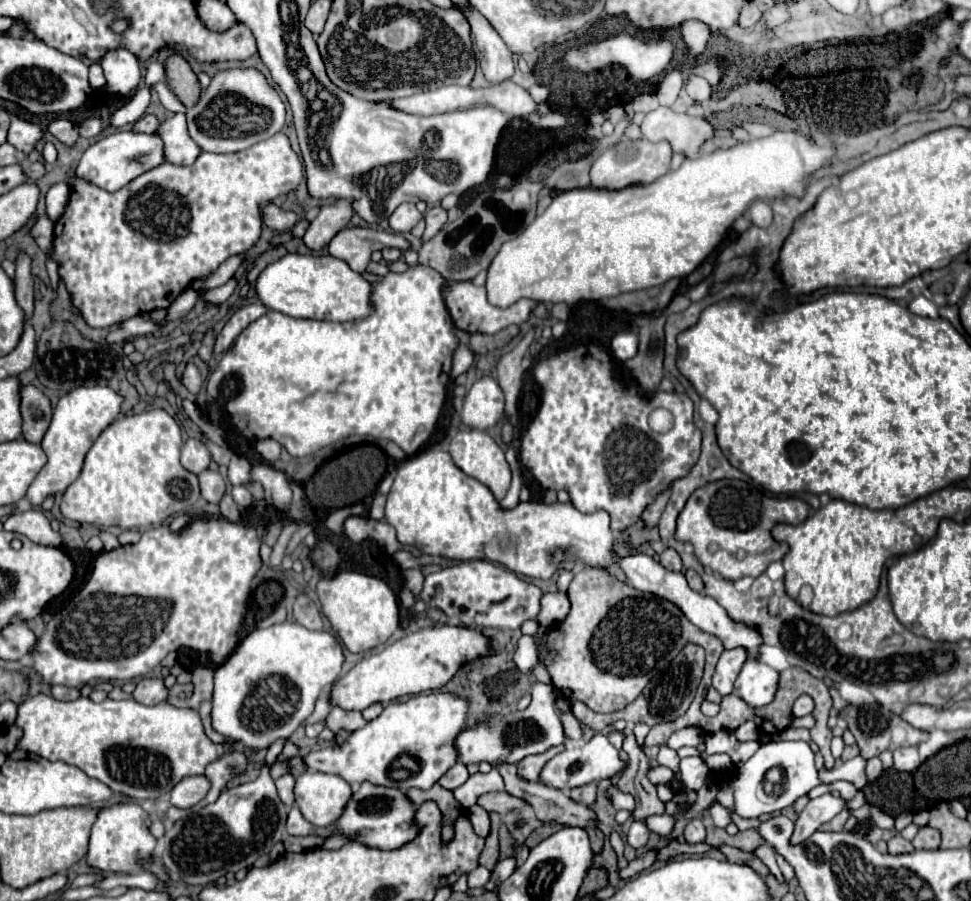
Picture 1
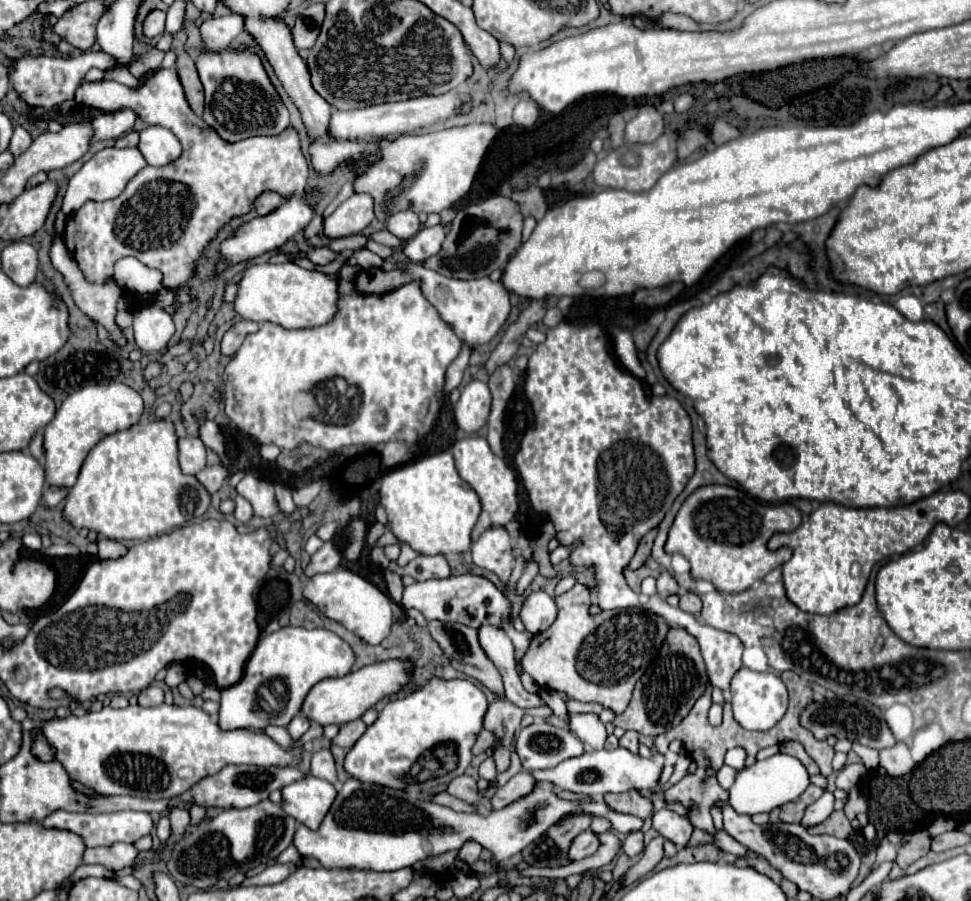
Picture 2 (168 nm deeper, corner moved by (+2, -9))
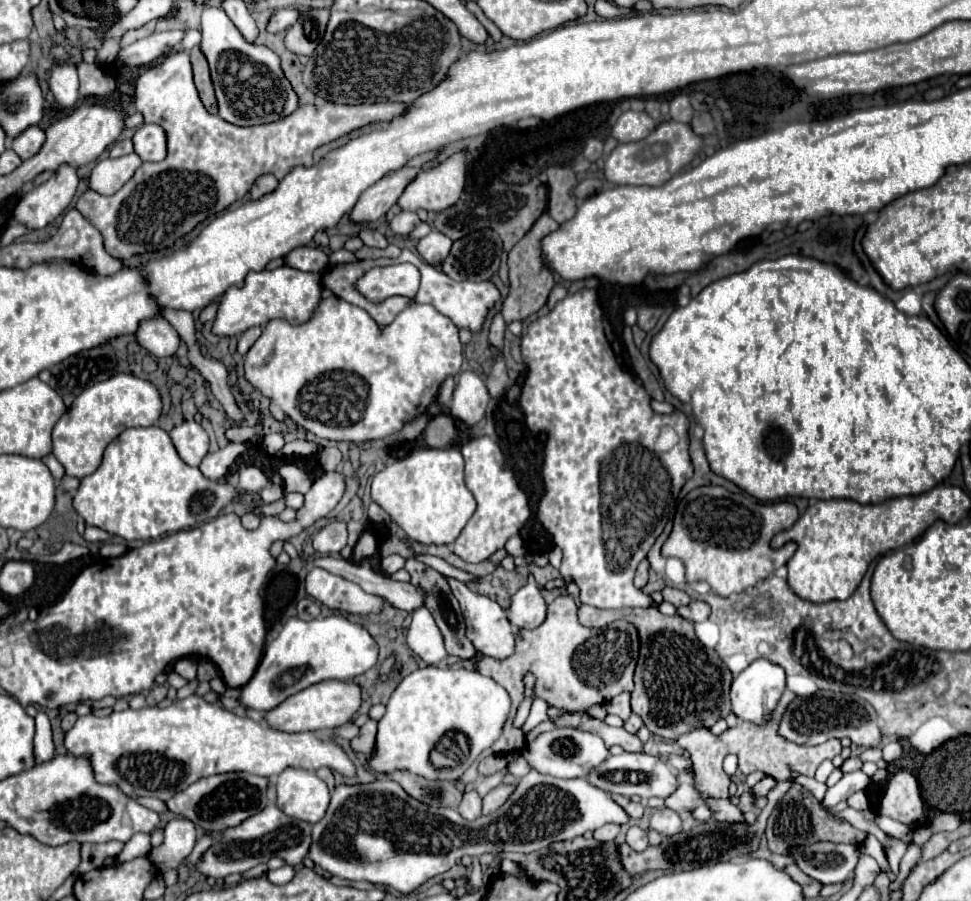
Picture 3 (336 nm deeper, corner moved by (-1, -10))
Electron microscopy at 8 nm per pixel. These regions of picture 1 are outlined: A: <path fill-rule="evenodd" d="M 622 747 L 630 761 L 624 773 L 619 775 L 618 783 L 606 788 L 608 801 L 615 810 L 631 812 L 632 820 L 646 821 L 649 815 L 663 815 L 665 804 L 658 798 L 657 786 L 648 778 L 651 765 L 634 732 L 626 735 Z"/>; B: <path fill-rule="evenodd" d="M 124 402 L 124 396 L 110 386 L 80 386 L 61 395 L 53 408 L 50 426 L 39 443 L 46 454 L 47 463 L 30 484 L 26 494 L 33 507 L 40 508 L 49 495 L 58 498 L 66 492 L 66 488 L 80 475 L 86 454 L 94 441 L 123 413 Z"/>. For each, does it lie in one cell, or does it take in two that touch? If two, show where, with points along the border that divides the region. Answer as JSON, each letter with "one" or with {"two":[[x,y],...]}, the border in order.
{"A":{"two":[[614,786],[628,793],[634,799],[634,806],[630,811]]},"B":"one"}

